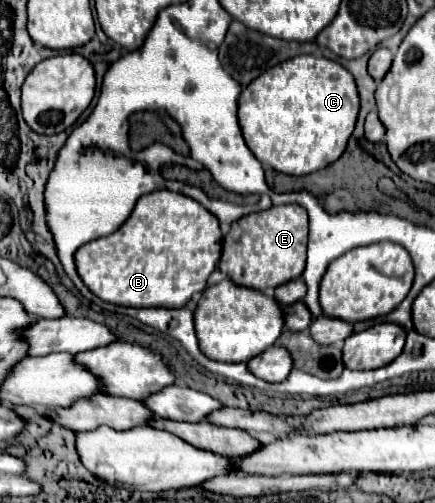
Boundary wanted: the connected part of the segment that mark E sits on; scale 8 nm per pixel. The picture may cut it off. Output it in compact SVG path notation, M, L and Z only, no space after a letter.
M299 204L271 206L269 210L243 216L231 226L229 234L225 234L219 270L229 274L235 284L267 292L267 288L277 288L303 274L307 260L307 236L309 216Z

